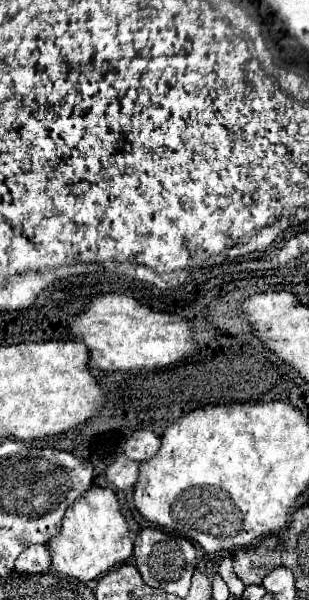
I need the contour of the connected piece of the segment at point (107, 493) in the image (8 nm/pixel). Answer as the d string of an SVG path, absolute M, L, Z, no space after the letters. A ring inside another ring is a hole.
M92 486L76 504L68 508L62 520L62 530L58 538L48 542L52 566L68 576L90 582L104 576L110 568L128 562L132 556L132 538L124 514L120 510L118 496L110 488Z

